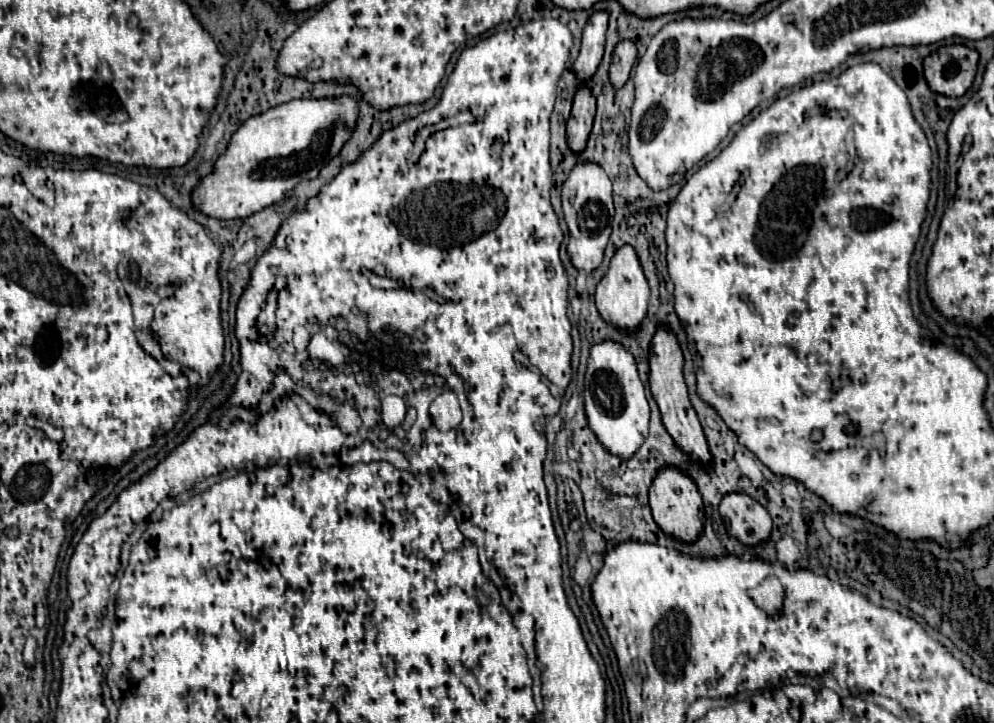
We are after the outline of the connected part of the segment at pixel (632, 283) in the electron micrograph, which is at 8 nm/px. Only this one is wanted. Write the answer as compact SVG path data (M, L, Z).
M631 246L619 248L615 252L615 256L611 258L607 274L597 284L595 304L597 304L597 310L599 310L601 318L621 332L635 334L637 328L641 326L641 322L647 314L647 306L649 306L649 284L647 284L647 278L643 274L643 270L641 270L639 258L637 258L637 254Z

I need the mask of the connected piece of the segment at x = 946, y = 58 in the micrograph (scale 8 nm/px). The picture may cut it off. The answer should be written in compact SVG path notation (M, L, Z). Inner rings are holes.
M951 44L947 50L929 54L923 62L923 70L933 92L959 98L971 88L977 62L977 50L967 48L965 44Z

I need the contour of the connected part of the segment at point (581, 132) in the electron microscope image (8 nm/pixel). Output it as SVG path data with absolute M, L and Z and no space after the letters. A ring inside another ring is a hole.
M581 84L573 102L571 116L567 120L567 144L575 154L583 152L587 146L593 116L595 116L595 98L591 94L591 88L587 84Z

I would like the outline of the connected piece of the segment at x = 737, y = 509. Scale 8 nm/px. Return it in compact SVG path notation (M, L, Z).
M727 494L719 504L721 518L731 536L745 546L755 546L771 538L769 512L747 494Z

